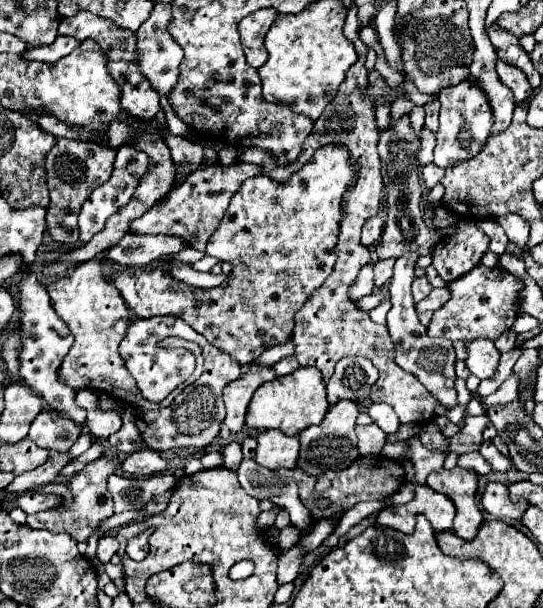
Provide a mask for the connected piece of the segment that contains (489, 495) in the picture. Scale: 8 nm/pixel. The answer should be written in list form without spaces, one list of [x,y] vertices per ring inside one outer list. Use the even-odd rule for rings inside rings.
[[[487,483],[483,497],[481,497],[481,505],[487,513],[491,513],[493,517],[507,517],[511,521],[519,521],[521,515],[527,509],[527,501],[511,501],[509,499],[509,491],[505,483]]]

